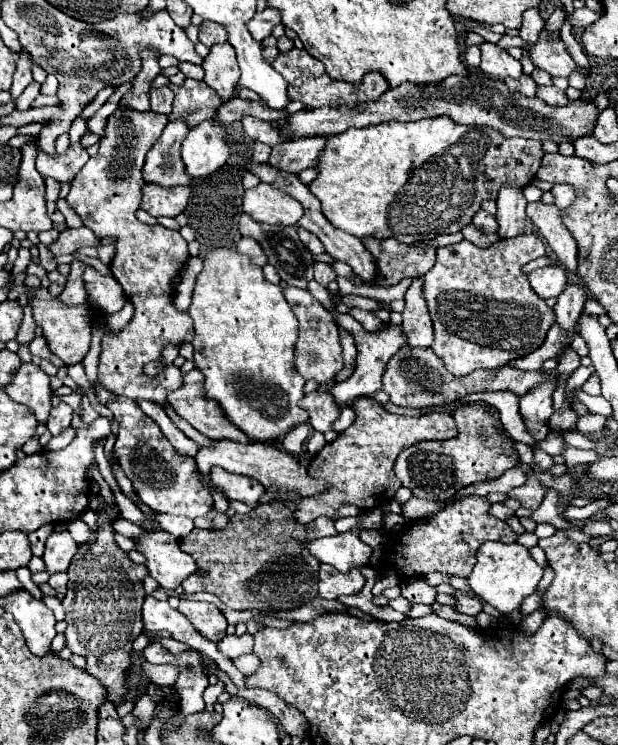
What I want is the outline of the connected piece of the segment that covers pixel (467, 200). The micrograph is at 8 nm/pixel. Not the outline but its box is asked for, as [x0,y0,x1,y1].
[309,116,543,244]

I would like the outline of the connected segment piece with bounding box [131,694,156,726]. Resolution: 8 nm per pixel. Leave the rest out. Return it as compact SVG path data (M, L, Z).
M143 694L137 702L135 702L135 708L133 708L133 716L137 716L137 718L141 718L143 720L143 724L147 726L149 722L153 719L153 712L155 709L155 702L151 700L151 697L148 694Z

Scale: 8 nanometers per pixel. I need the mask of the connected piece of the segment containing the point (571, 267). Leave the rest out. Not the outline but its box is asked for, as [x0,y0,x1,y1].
[527,202,577,272]

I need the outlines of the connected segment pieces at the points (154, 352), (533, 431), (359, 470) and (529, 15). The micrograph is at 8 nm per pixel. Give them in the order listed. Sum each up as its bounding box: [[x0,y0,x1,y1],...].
[[67,108,195,404],[519,380,557,438],[279,396,457,524],[521,8,545,42]]

